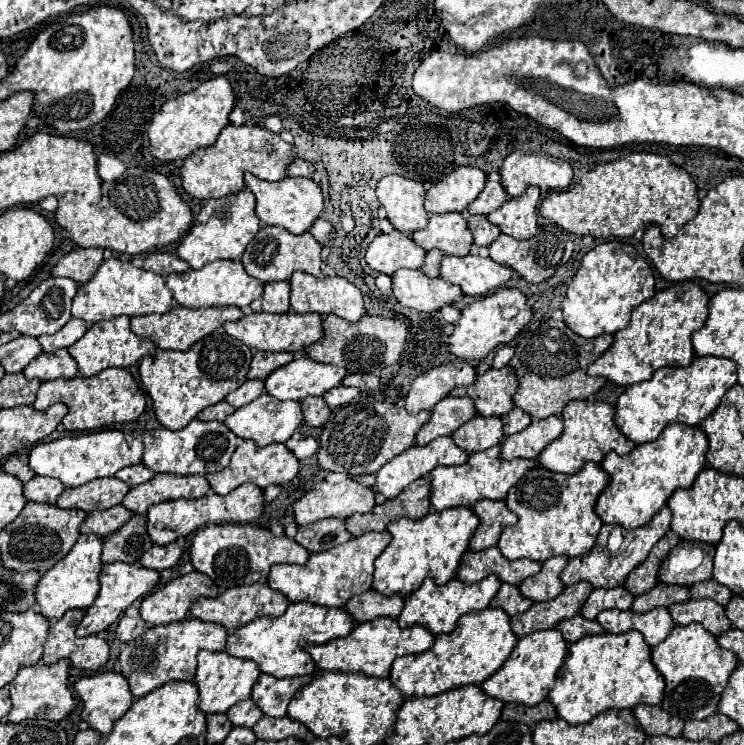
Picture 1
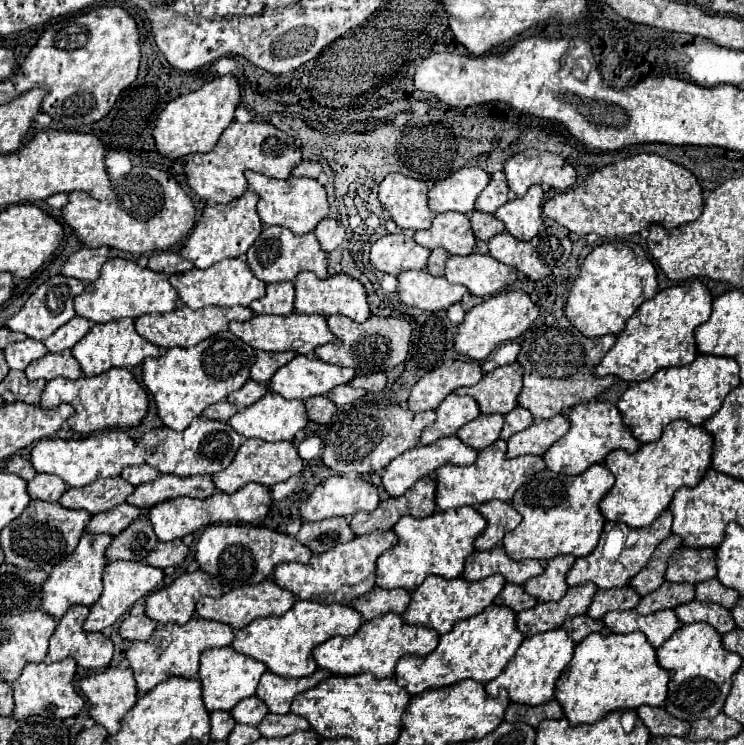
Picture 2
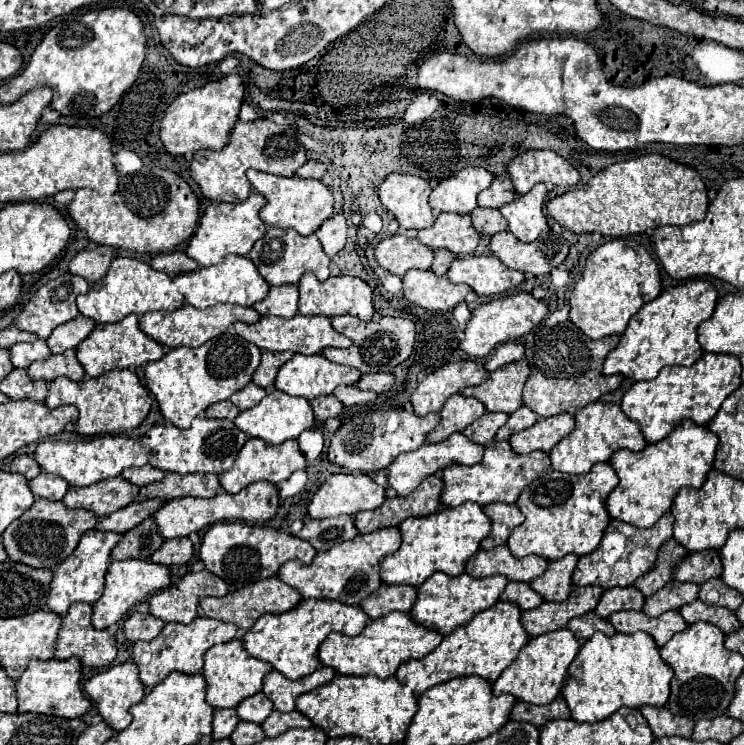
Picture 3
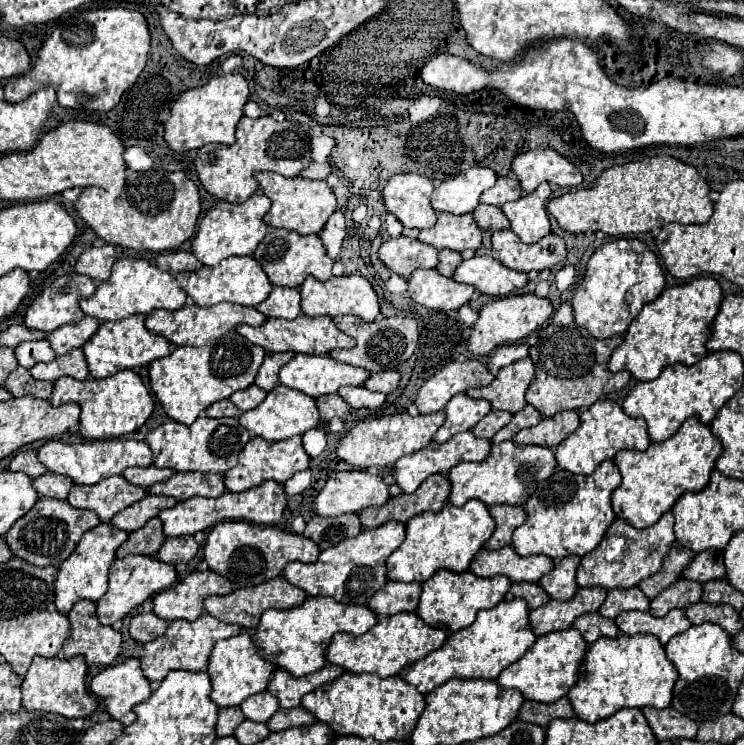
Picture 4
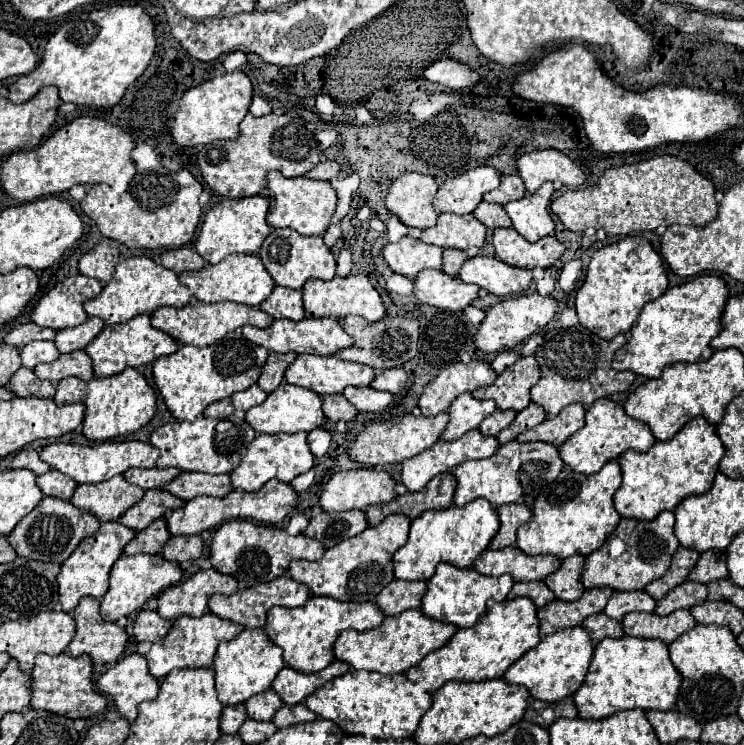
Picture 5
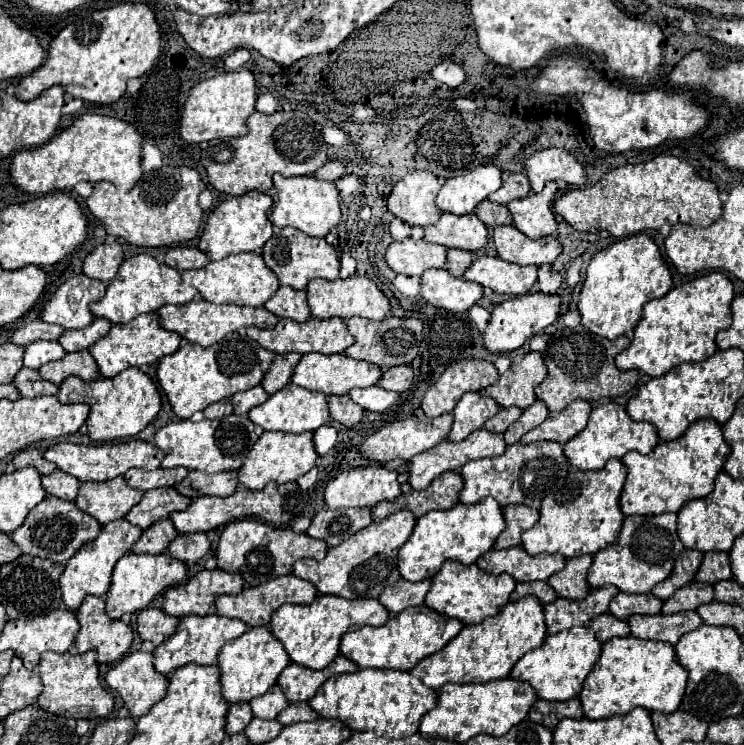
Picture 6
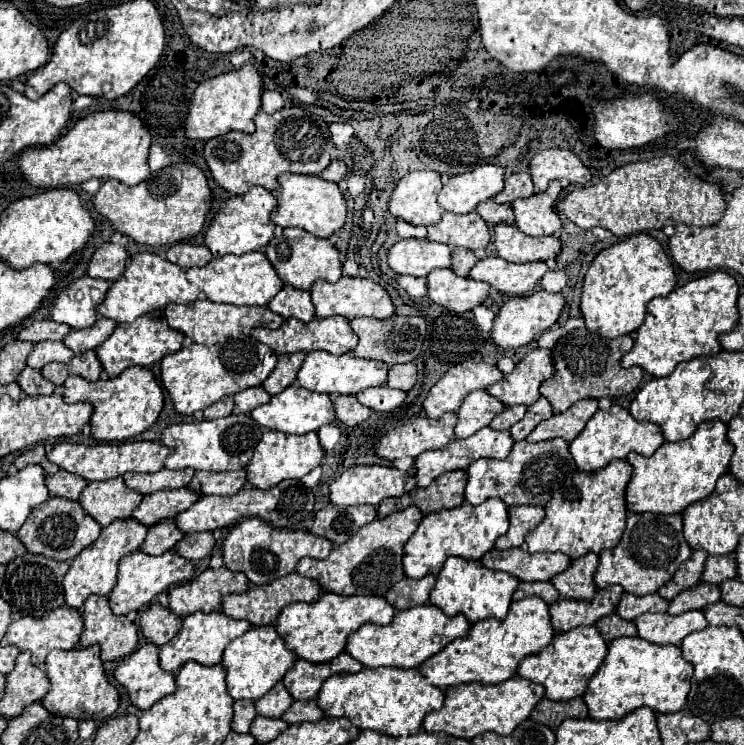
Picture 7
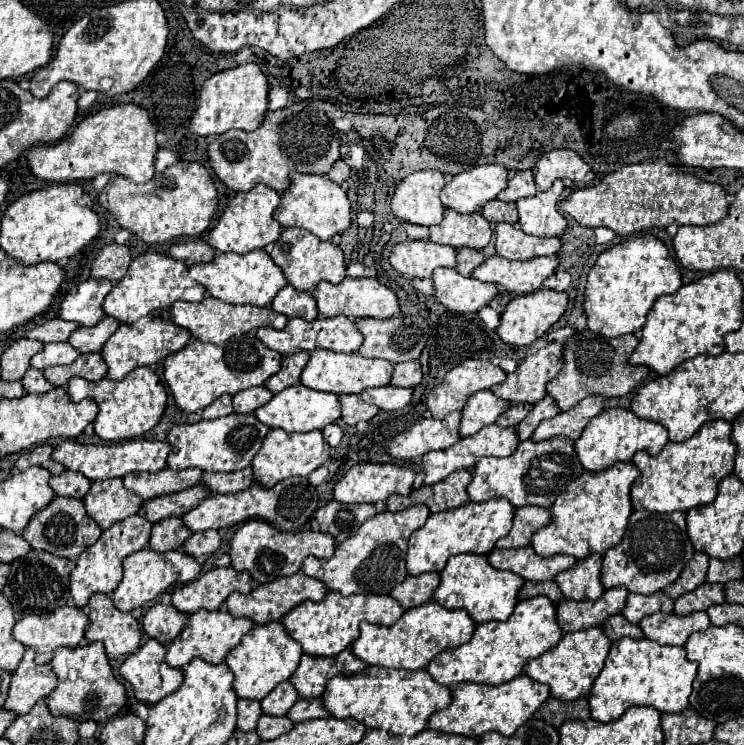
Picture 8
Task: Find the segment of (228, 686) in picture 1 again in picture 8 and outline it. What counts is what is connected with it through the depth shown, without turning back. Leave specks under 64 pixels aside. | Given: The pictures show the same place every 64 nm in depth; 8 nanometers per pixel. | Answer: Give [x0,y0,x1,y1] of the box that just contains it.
[226,622,302,700]

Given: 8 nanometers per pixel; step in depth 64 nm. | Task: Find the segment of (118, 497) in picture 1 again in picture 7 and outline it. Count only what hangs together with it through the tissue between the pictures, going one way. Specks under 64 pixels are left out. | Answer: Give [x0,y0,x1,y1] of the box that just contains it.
[78,478,144,528]

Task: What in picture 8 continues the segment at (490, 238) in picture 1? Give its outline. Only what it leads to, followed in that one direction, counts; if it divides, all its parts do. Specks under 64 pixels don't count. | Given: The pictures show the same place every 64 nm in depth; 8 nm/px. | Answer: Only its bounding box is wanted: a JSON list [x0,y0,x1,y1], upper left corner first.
[480,200,518,224]

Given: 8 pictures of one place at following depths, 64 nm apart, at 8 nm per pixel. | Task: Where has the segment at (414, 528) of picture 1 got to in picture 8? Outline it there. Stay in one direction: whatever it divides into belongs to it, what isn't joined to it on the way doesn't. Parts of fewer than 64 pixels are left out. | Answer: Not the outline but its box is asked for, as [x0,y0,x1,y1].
[406,498,516,576]

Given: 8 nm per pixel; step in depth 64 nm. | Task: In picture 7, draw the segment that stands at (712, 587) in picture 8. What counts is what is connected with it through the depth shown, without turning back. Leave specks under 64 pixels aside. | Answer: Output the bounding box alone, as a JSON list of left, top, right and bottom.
[668,582,720,614]

